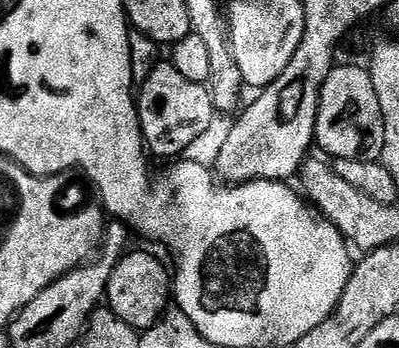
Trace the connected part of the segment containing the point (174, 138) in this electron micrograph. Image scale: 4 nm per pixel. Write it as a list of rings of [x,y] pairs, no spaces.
[[[157,63],[154,71],[150,71],[150,75],[139,86],[138,112],[140,115],[140,130],[144,136],[144,144],[147,152],[153,158],[179,158],[186,151],[186,147],[194,142],[194,139],[198,138],[198,135],[202,135],[204,131],[214,125],[218,117],[216,108],[212,102],[212,90],[207,85],[190,83],[190,79],[185,79],[178,72],[178,67],[174,67],[170,63]]]

